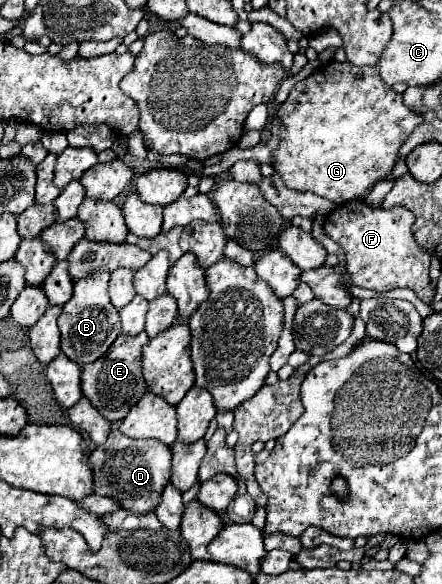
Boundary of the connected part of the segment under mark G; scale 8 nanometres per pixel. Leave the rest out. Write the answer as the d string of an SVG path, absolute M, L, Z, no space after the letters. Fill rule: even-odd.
M336 60L298 82L278 116L286 130L274 152L274 170L288 188L312 192L336 204L362 198L376 182L388 178L404 140L422 124L422 118L404 106L402 94L382 82L375 67Z

